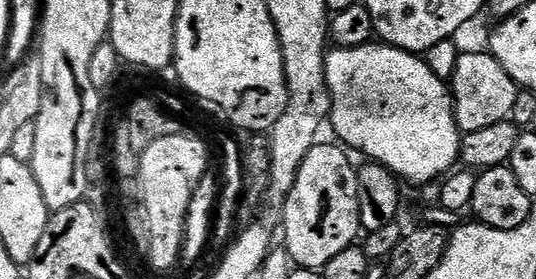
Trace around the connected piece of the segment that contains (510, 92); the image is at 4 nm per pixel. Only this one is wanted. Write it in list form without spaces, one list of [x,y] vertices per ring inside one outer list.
[[[459,53],[456,72],[452,79],[452,97],[454,100],[454,119],[463,134],[471,134],[480,128],[488,128],[492,124],[500,124],[510,118],[512,108],[516,104],[516,96],[520,87],[504,72],[502,65],[493,54]]]

